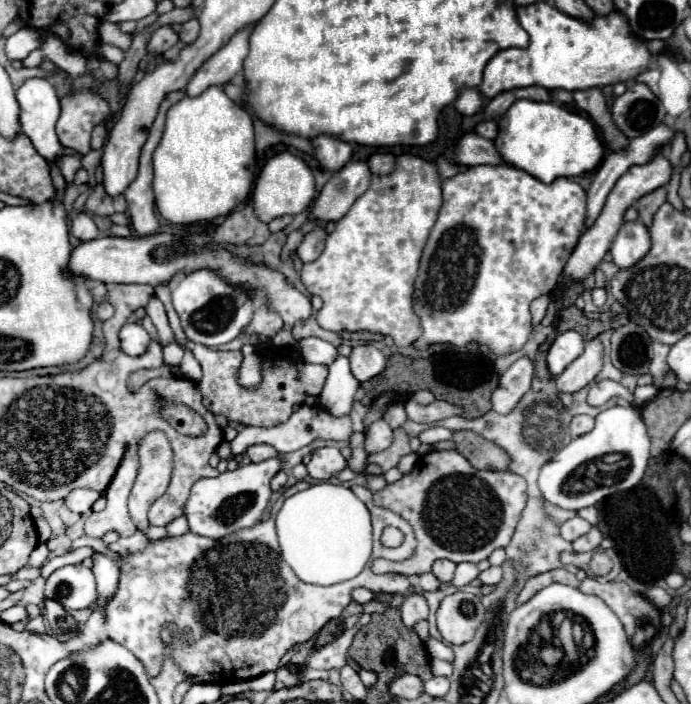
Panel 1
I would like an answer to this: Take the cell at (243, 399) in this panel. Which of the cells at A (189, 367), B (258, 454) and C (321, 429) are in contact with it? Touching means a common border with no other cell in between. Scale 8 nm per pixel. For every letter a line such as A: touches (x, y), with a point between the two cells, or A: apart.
A: touches (197, 361)
B: apart
C: touches (277, 424)

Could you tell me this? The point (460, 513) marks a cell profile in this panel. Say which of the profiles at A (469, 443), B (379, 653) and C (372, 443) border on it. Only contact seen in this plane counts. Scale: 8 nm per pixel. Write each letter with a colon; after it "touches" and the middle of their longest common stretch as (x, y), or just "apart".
A: touches (472, 465)
B: apart
C: apart

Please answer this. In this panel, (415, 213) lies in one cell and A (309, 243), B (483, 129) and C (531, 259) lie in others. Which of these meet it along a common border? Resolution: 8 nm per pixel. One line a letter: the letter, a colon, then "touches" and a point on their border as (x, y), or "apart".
A: touches (320, 253)
B: apart
C: touches (419, 264)

